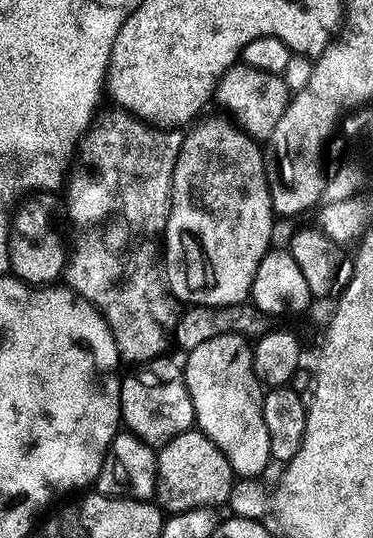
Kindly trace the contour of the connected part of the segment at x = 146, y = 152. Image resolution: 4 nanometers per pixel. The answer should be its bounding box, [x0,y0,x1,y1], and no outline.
[64,108,185,364]

